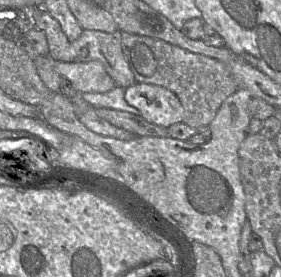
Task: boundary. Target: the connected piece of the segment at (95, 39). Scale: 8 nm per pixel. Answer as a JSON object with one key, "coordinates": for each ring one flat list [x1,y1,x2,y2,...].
{"coordinates":[[83,30,80,37,71,42,71,47,74,62,99,61,116,86,127,88,136,83,122,51,121,31]]}

